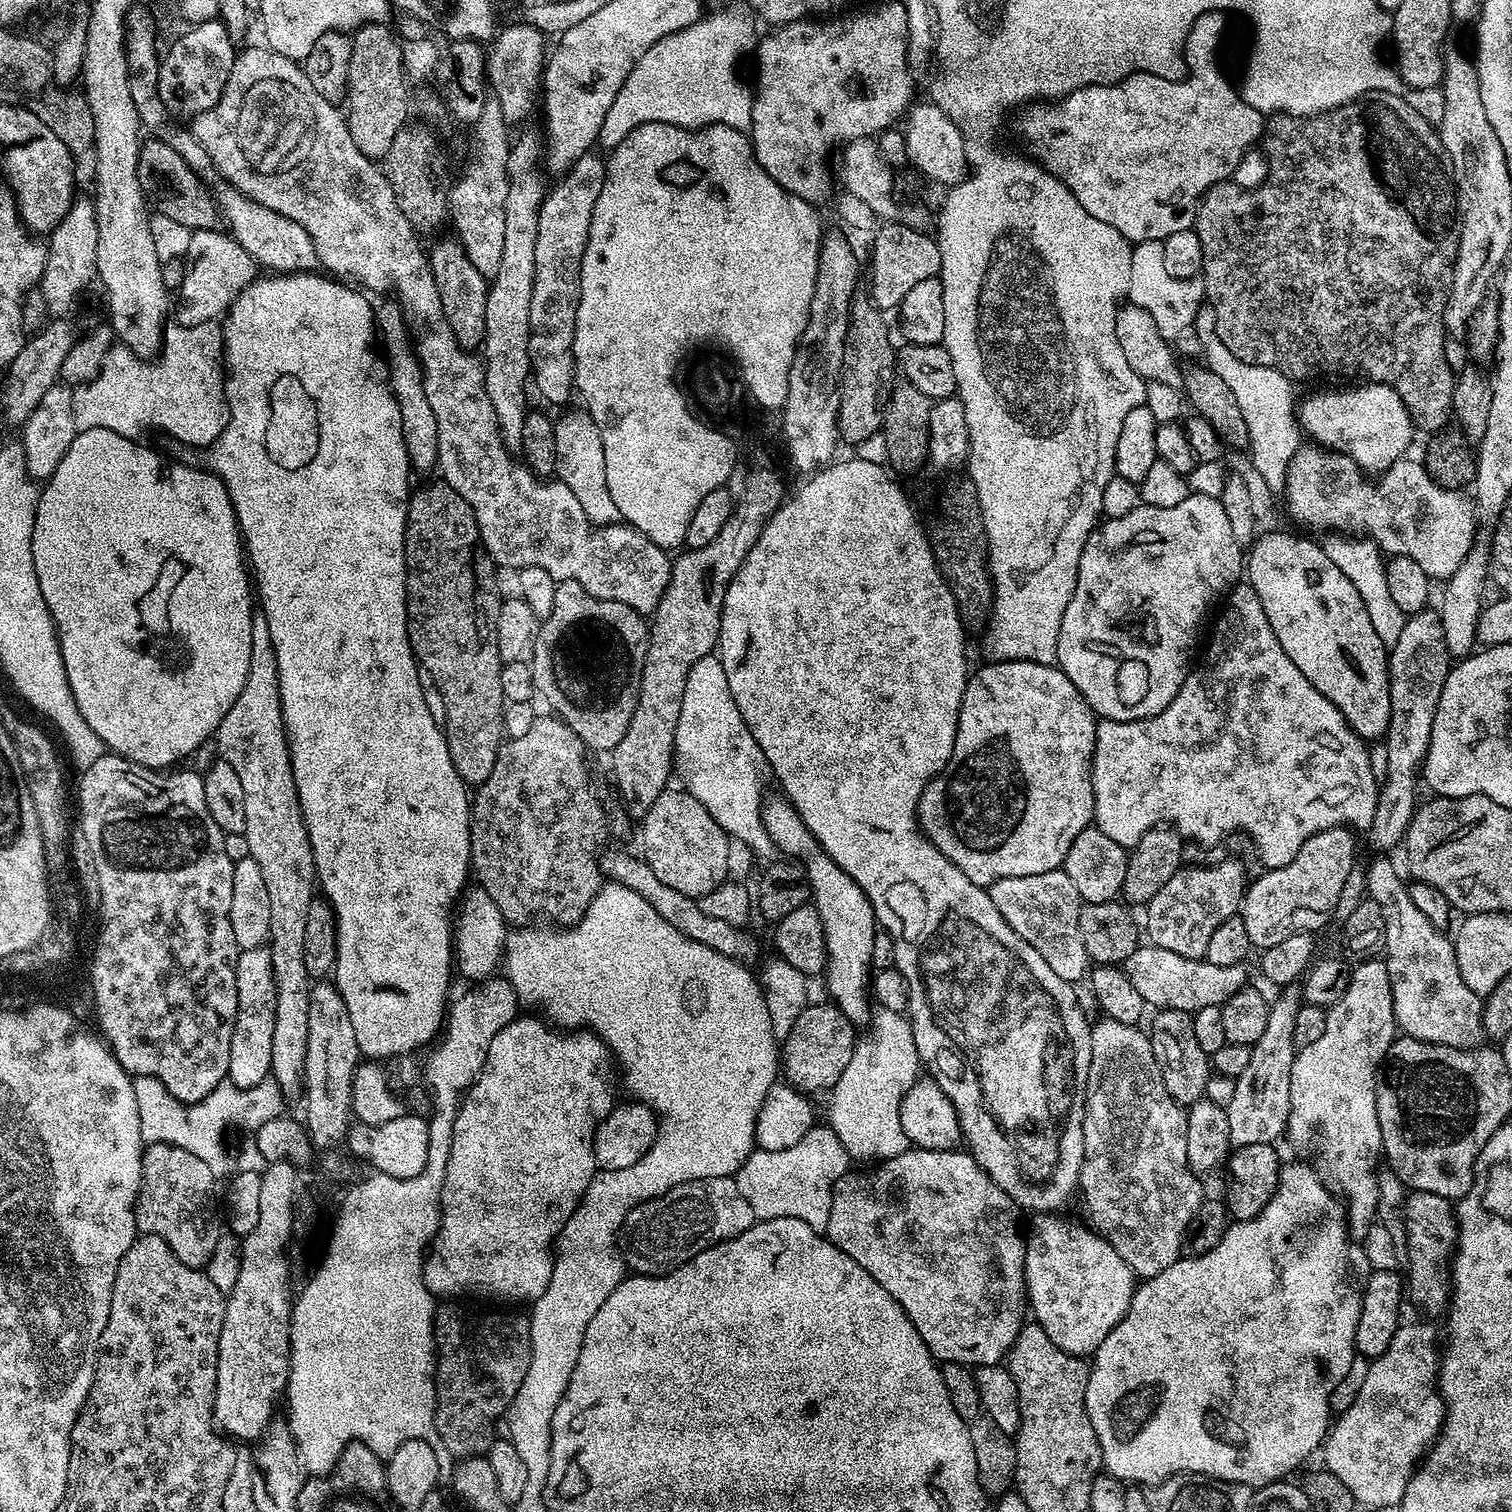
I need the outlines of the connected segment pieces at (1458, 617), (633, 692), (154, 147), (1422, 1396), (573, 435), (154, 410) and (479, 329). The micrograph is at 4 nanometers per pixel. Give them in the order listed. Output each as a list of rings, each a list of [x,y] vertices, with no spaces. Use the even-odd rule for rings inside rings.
[[[1484,530],[1477,531],[1476,541],[1472,544],[1462,566],[1447,580],[1443,581],[1444,593],[1440,596],[1440,621],[1442,632],[1446,634],[1446,650],[1449,657],[1463,658],[1472,655],[1477,647],[1476,631],[1478,630],[1478,618],[1480,610],[1486,603],[1484,587],[1490,584],[1490,565],[1492,562],[1492,537]]]
[[[562,581],[557,583],[554,590],[554,610],[550,610],[550,614],[545,620],[539,621],[536,629],[536,641],[534,642],[534,650],[532,651],[531,666],[534,674],[534,686],[537,693],[549,704],[551,711],[555,713],[559,719],[567,724],[570,730],[574,730],[574,734],[584,743],[585,749],[596,752],[611,753],[613,748],[618,746],[618,742],[622,742],[622,738],[626,734],[626,726],[630,726],[630,718],[634,714],[634,706],[638,702],[638,690],[640,689],[640,679],[642,678],[642,666],[644,659],[648,653],[648,633],[650,624],[641,613],[635,612],[630,606],[622,606],[622,602],[610,602],[602,598],[594,598],[594,594],[590,594],[586,590],[582,590],[582,586],[574,581]]]
[[[148,138],[141,143],[140,179],[149,185],[160,184],[159,215],[163,219],[178,222],[180,228],[191,231],[215,229],[221,223],[221,211],[217,207],[215,195],[210,191],[209,185],[200,180],[194,170],[182,160],[181,155],[165,142]]]
[[[1401,1323],[1394,1338],[1390,1338],[1390,1346],[1386,1346],[1384,1353],[1369,1364],[1372,1365],[1364,1372],[1358,1398],[1354,1398],[1352,1405],[1335,1417],[1328,1435],[1324,1438],[1323,1467],[1334,1473],[1342,1486],[1346,1486],[1346,1490],[1350,1490],[1357,1505],[1395,1509],[1404,1497],[1404,1491],[1418,1462],[1423,1461],[1426,1453],[1435,1444],[1440,1427],[1444,1424],[1445,1406],[1438,1387],[1436,1332],[1428,1324]]]
[[[583,411],[568,414],[555,423],[555,452],[557,479],[569,486],[586,511],[587,518],[597,526],[615,523],[620,511],[614,506],[605,482],[605,452],[601,432]]]
[[[216,322],[200,326],[169,323],[164,333],[162,351],[151,360],[141,360],[126,345],[117,343],[106,354],[100,373],[91,382],[79,385],[73,391],[72,405],[74,426],[82,432],[101,428],[136,438],[139,437],[139,432],[144,432],[147,428],[157,428],[160,432],[169,432],[180,444],[207,449],[216,443],[216,439],[228,425],[224,334],[221,325]]]
[[[455,238],[438,241],[433,248],[430,248],[428,261],[434,274],[434,282],[438,282],[438,294],[442,298],[442,314],[454,338],[463,348],[479,349],[484,343],[486,334],[486,298],[489,281],[475,268],[474,262],[466,258],[466,250]]]

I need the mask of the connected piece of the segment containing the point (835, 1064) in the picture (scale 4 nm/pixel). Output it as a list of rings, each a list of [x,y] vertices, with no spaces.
[[[828,1002],[816,1006],[815,1004],[810,1004],[798,1016],[797,1021],[794,1022],[793,1029],[790,1030],[781,1043],[780,1068],[783,1079],[796,1091],[805,1094],[813,1094],[812,1092],[820,1090],[829,1091],[838,1082],[854,1054],[858,1043],[858,1035],[856,1036],[855,1032],[857,1032],[855,1025],[851,1024],[835,1005]]]

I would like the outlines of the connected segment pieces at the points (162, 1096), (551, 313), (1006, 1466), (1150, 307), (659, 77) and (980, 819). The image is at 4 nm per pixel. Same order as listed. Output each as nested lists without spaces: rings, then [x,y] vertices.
[[[138,1076],[133,1079],[134,1102],[138,1102],[140,1119],[140,1139],[145,1145],[173,1144],[182,1150],[190,1150],[194,1158],[202,1158],[210,1166],[213,1177],[227,1177],[233,1171],[228,1161],[228,1152],[224,1149],[224,1135],[231,1128],[249,1128],[255,1130],[266,1122],[281,1119],[285,1093],[280,1091],[275,1080],[269,1078],[253,1088],[235,1088],[231,1080],[222,1081],[208,1096],[206,1107],[201,1110],[175,1100],[158,1082],[158,1078]]]
[[[589,154],[578,158],[578,162],[559,177],[560,182],[545,195],[542,206],[540,207],[540,217],[538,218],[538,242],[534,242],[534,286],[530,294],[530,362],[532,370],[531,379],[534,381],[534,388],[541,392],[552,404],[564,404],[571,396],[574,396],[576,388],[576,371],[574,370],[574,326],[576,325],[576,306],[580,302],[580,267],[582,258],[586,250],[588,235],[590,234],[590,222],[592,221],[592,211],[594,206],[598,206],[598,194],[602,194],[602,182],[606,178],[606,164],[603,159],[599,160],[595,154]]]
[[[944,1364],[940,1369],[942,1382],[950,1394],[950,1402],[954,1402],[954,1410],[958,1410],[958,1418],[966,1422],[966,1430],[970,1434],[970,1446],[973,1447],[974,1462],[978,1482],[989,1497],[999,1498],[1013,1487],[1016,1478],[1016,1453],[1009,1433],[1000,1432],[996,1424],[984,1412],[980,1396],[976,1392],[974,1376],[963,1364]]]
[[[1147,240],[1137,244],[1132,249],[1130,260],[1130,275],[1127,279],[1127,299],[1129,303],[1138,305],[1140,309],[1146,310],[1152,318],[1154,324],[1158,326],[1159,333],[1169,340],[1174,340],[1176,336],[1182,335],[1195,325],[1198,310],[1203,307],[1205,301],[1205,281],[1201,277],[1190,279],[1174,279],[1166,271],[1164,266],[1164,244],[1159,240]]]
[[[695,24],[686,30],[678,30],[674,34],[663,36],[658,42],[654,42],[654,46],[650,46],[650,50],[646,50],[646,54],[642,54],[642,58],[634,66],[630,78],[626,78],[622,90],[618,90],[618,98],[614,98],[614,106],[610,106],[610,114],[606,114],[606,122],[602,122],[599,143],[601,145],[605,144],[605,149],[608,150],[617,148],[618,145],[640,124],[673,124],[679,128],[686,128],[689,130],[707,128],[709,124],[725,124],[737,130],[751,129],[752,97],[754,92],[750,87],[749,81],[747,84],[747,82],[740,77],[740,60],[744,60],[745,56],[745,52],[740,48],[740,32],[732,32],[732,24],[710,24],[710,26],[704,28],[702,32],[698,30],[698,25]]]
[[[997,660],[995,662],[987,663],[988,664],[982,665],[977,672],[975,669],[975,671],[969,675],[968,681],[966,682],[966,690],[962,694],[962,706],[958,710],[958,730],[956,731],[956,737],[954,738],[954,750],[948,759],[948,769],[938,773],[938,775],[924,787],[924,793],[920,796],[920,801],[916,803],[916,814],[920,831],[927,836],[930,843],[932,843],[951,864],[956,866],[962,874],[966,874],[966,878],[968,878],[970,882],[974,882],[981,886],[990,886],[1002,878],[1022,878],[1023,876],[1029,876],[1030,874],[1046,874],[1047,872],[1057,871],[1057,869],[1063,865],[1066,854],[1070,850],[1070,846],[1074,840],[1078,838],[1078,834],[1082,834],[1082,830],[1093,823],[1094,817],[1092,811],[1094,810],[1094,794],[1092,793],[1092,755],[1094,754],[1096,722],[1098,719],[1096,713],[1092,711],[1092,707],[1082,698],[1082,694],[1078,694],[1074,682],[1070,682],[1070,678],[1066,678],[1066,674],[1059,668],[1059,666],[1038,664],[1036,662],[1030,662],[1029,660]]]

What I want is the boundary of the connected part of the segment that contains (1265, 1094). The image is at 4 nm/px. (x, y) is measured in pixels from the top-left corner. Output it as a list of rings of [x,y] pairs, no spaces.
[[[1299,983],[1285,984],[1279,989],[1280,997],[1274,999],[1268,1006],[1266,1018],[1266,1030],[1262,1030],[1262,1038],[1251,1045],[1252,1057],[1250,1064],[1242,1074],[1235,1077],[1234,1096],[1227,1106],[1230,1118],[1230,1142],[1233,1149],[1242,1146],[1258,1146],[1259,1144],[1275,1145],[1279,1136],[1285,1135],[1288,1127],[1288,1115],[1290,1114],[1290,1070],[1297,1054],[1294,1042],[1294,1021],[1298,1018],[1298,1010],[1302,1003],[1302,988]]]

